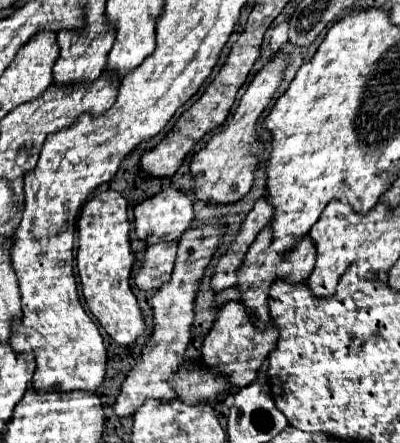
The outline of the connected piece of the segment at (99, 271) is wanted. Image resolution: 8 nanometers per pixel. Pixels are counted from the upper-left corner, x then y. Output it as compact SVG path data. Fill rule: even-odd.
M115 190L95 194L83 206L77 226L79 226L77 268L85 304L117 344L129 346L145 334L145 316L143 310L139 308L135 294L131 292L131 270L135 264L135 252L129 240L131 224L127 218L127 200Z

